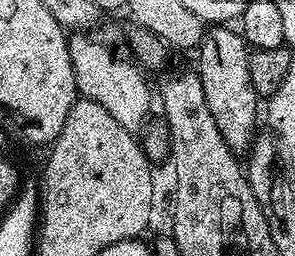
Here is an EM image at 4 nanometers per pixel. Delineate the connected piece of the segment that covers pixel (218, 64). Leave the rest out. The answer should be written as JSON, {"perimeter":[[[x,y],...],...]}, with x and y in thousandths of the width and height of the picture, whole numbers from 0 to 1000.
{"perimeter":[[[736,98],[698,109],[695,145],[661,195],[668,242],[661,266],[688,324],[688,371],[702,383],[702,422],[729,484],[742,492],[742,527],[756,527],[756,559],[783,574],[807,605],[831,605],[878,516],[871,492],[871,406],[878,383],[851,324],[851,262],[844,258],[847,180],[800,109],[759,113]]]}

